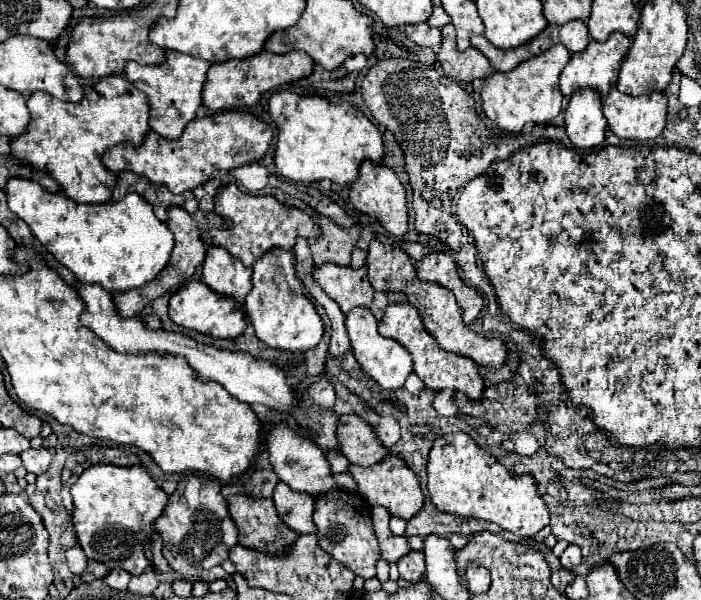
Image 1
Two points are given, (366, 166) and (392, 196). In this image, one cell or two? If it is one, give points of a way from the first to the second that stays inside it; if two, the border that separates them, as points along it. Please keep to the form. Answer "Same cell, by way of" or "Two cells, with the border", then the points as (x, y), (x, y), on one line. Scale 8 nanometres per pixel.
Same cell, by way of (378, 194)

